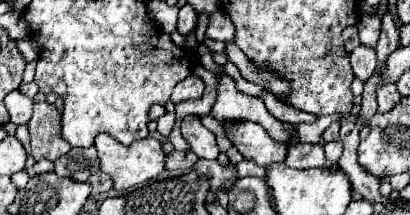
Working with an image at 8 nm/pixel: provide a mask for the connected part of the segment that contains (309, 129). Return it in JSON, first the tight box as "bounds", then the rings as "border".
{"bounds":[295,115,341,143],"border":[[[329,115],[329,117],[319,117],[313,123],[301,123],[301,125],[297,125],[295,137],[299,137],[303,143],[321,143],[323,131],[339,119],[341,119],[341,115]]]}

